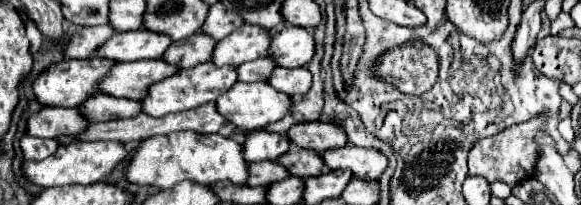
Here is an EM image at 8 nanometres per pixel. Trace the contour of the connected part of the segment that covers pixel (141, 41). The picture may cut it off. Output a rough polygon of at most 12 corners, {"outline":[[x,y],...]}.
{"outline":[[115,32],[99,56],[115,62],[163,58],[171,38]]}

